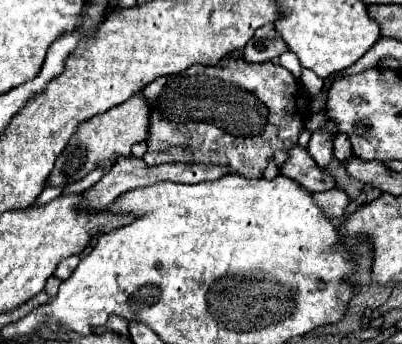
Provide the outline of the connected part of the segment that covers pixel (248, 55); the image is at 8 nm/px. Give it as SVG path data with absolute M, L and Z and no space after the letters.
M271 24L259 28L253 38L247 42L243 50L243 58L247 62L269 62L279 58L287 50L287 44L283 38L273 30Z

